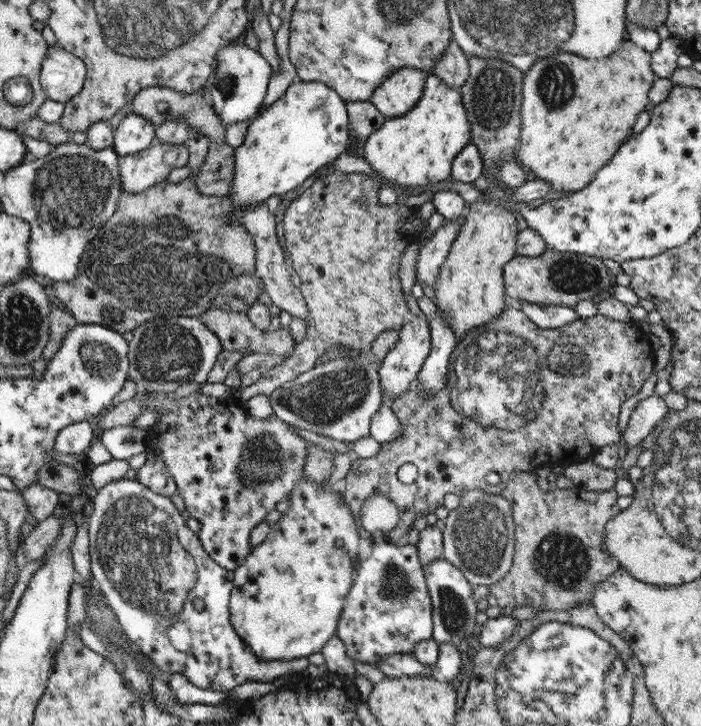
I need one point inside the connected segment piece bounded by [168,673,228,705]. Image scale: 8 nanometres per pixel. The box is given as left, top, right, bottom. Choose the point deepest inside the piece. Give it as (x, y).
(180, 686)

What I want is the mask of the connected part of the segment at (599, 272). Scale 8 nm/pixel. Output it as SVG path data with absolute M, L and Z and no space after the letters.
M547 248L535 257L515 255L503 266L505 294L509 303L528 302L538 306L564 306L574 309L579 301L591 300L615 286L614 275L602 259L576 253L561 253Z

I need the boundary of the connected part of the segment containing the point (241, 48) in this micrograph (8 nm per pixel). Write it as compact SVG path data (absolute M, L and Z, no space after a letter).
M234 38L226 46L220 46L220 50L216 52L216 64L218 70L208 91L208 97L222 124L227 127L257 117L264 104L268 82L273 76L268 60L257 50Z

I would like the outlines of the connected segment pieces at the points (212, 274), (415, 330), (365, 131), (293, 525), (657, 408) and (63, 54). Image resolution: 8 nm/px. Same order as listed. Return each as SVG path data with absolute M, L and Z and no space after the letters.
M190 176L179 183L162 181L159 184L152 185L151 188L143 190L142 193L123 192L114 214L116 218L112 218L112 222L108 222L108 226L104 226L106 234L100 240L98 248L88 248L88 254L84 256L84 262L80 262L80 274L77 275L77 278L68 283L51 282L45 285L49 289L50 296L58 301L62 308L69 311L78 324L98 323L100 326L111 327L112 330L120 333L133 331L153 319L178 316L196 317L212 306L212 302L218 295L220 288L228 280L236 279L240 275L255 273L257 250L254 240L241 223L239 216L236 214L232 216L232 213L234 213L234 210L232 210L232 202L230 202L228 196L205 195L198 189L195 181Z
M424 314L420 316L408 315L406 322L399 331L398 343L388 352L388 355L381 361L379 368L379 383L382 387L384 400L398 398L404 391L412 388L424 365L424 361L429 356L431 344L430 318Z
M346 102L349 118L349 129L356 134L356 138L366 140L370 134L376 132L388 119L371 102Z
M303 471L300 482L296 482L294 488L292 488L292 492L286 496L290 501L288 510L284 512L278 522L270 526L270 534L264 538L262 543L253 548L244 564L234 571L233 587L230 595L230 622L232 623L232 628L236 630L236 634L242 638L242 642L252 650L252 654L256 654L256 658L260 658L264 662L272 662L272 660L286 662L286 660L294 658L306 658L310 654L321 652L326 642L335 636L337 624L339 623L339 618L346 602L346 595L353 584L352 571L358 561L360 534L358 534L352 512L347 508L344 495L340 492L335 492L332 488L324 489L325 481L327 483L329 480L330 477L326 478L326 480L312 480Z
M654 393L640 400L623 433L625 448L637 448L640 441L654 430L656 424L665 419L668 412L664 396Z
M56 44L50 47L39 78L48 99L67 103L78 96L86 78L87 68L83 59Z

